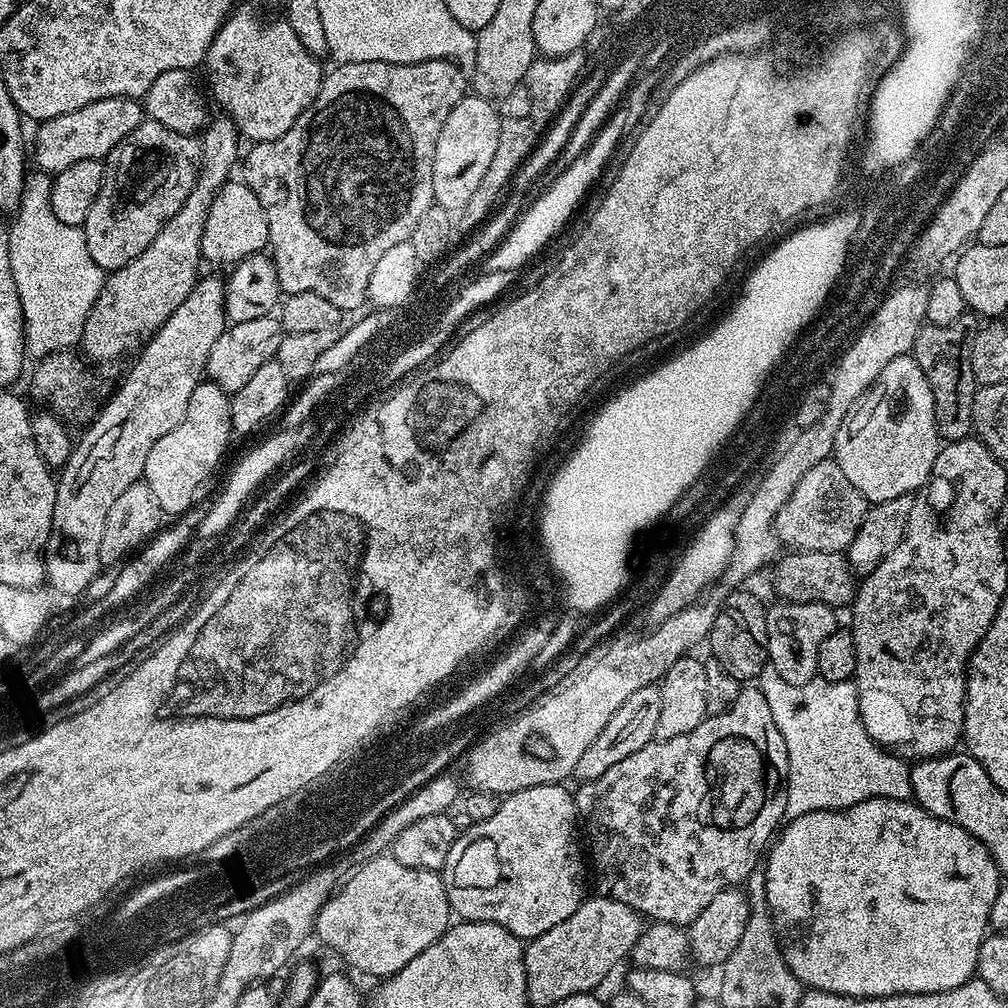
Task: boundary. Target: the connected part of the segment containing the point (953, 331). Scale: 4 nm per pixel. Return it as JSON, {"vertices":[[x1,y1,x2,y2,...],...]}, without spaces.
{"vertices":[[965,312,950,326,926,322,920,328,912,347,912,355,934,395,935,428,945,443,967,439,973,431,972,404,978,385,969,364,969,348,973,344,973,334,979,327,979,319,970,312]]}

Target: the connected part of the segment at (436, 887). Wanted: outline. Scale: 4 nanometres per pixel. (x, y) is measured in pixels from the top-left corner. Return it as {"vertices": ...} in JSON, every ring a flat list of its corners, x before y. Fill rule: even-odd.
{"vertices":[[390,854,374,856,363,861,361,868,341,883,329,896,322,910,316,915,315,935,328,948,333,948,346,963,360,972,375,978,387,978,396,975,410,962,410,958,418,958,426,946,438,942,438,938,450,927,450,909,448,895,444,889,444,881,440,872,430,870,414,870,402,866]]}

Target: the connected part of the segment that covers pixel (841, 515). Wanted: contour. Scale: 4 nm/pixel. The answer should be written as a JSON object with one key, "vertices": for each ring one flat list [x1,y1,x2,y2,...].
{"vertices":[[829,458,802,474,802,482,794,486,794,494,790,494,786,506,778,510,776,538,785,549,797,552,847,553,850,542,854,542,854,534,858,534,862,526,865,511,866,501,862,493,850,486,835,459]]}

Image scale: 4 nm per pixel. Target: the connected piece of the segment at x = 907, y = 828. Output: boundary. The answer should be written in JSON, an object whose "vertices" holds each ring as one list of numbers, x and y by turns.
{"vertices":[[870,798,849,808,814,810,788,820,771,841,762,867,765,872,766,898,777,933,782,937,785,961,804,986,817,992,833,992,839,996,913,996,927,992,945,992,962,986,976,976,976,959,980,943,990,925,990,906,998,898,1002,877,990,850,962,826,930,814,912,800]]}

